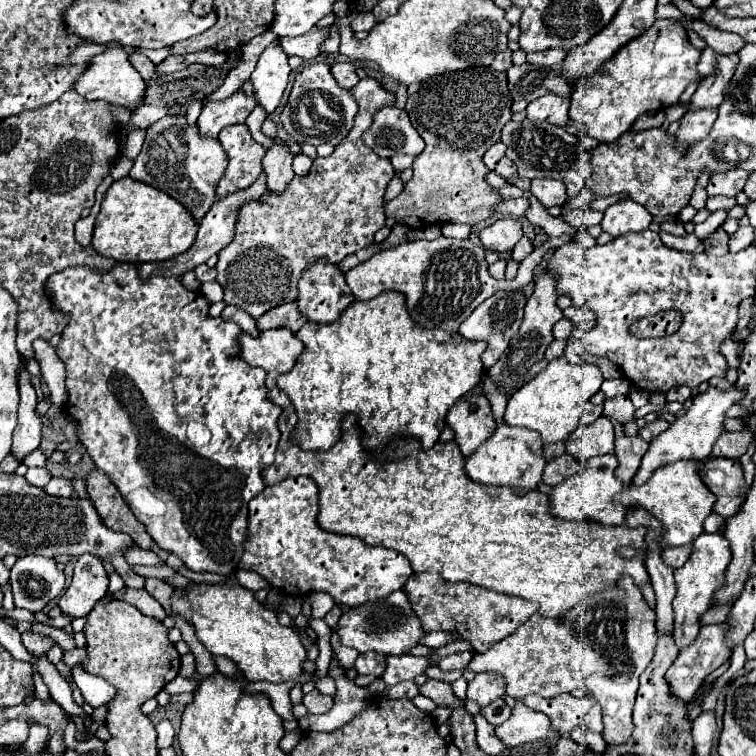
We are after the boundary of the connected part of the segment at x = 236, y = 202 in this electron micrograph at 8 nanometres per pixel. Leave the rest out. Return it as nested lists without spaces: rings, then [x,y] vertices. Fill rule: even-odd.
[[[261,173],[257,177],[257,181],[253,185],[249,185],[247,189],[241,189],[241,191],[235,191],[223,199],[219,199],[217,203],[213,203],[213,207],[209,209],[209,213],[201,219],[199,223],[199,233],[195,237],[195,243],[191,245],[189,251],[173,257],[173,259],[167,259],[167,261],[161,261],[161,263],[141,263],[141,275],[183,275],[187,271],[193,271],[193,267],[205,263],[211,255],[219,253],[223,247],[227,247],[231,243],[231,239],[235,237],[235,223],[237,223],[237,217],[239,217],[239,209],[245,205],[245,203],[251,203],[255,199],[259,199],[263,193],[267,191],[267,175]]]

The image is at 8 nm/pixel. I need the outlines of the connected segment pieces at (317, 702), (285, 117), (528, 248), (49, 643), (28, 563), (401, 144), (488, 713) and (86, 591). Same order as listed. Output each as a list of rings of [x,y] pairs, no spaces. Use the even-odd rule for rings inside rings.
[[[311,691],[303,697],[303,705],[309,713],[327,713],[333,707],[333,697],[321,695],[319,691]]]
[[[315,63],[307,65],[301,73],[295,75],[289,103],[281,113],[281,123],[289,133],[289,137],[297,143],[311,143],[315,147],[329,143],[337,147],[349,135],[355,115],[357,115],[357,101],[353,93],[337,85],[327,63]]]
[[[521,237],[521,241],[513,247],[513,259],[515,259],[517,263],[521,263],[531,251],[533,251],[533,243],[531,243],[527,237]]]
[[[25,631],[25,633],[21,635],[21,639],[23,639],[25,647],[29,649],[29,653],[31,653],[33,657],[43,657],[43,655],[49,653],[49,649],[51,649],[53,645],[57,645],[53,637],[45,637],[45,635],[39,635],[39,633],[33,633],[33,631]]]
[[[27,555],[17,559],[11,569],[11,587],[15,607],[27,611],[43,611],[43,607],[57,599],[65,587],[65,575],[57,569],[55,559],[41,555]]]
[[[381,107],[373,115],[373,123],[363,133],[361,139],[379,157],[387,157],[387,159],[399,153],[407,153],[415,157],[425,147],[421,135],[409,123],[407,113],[397,107]]]
[[[497,699],[497,701],[493,701],[493,703],[489,703],[489,705],[481,708],[481,713],[490,724],[497,727],[497,725],[501,725],[503,721],[509,719],[511,709],[507,707],[507,703],[505,703],[503,699]]]
[[[81,555],[75,563],[75,575],[67,591],[57,601],[57,607],[63,615],[77,619],[87,617],[93,609],[93,605],[105,597],[107,593],[107,573],[103,569],[103,563],[95,555]]]

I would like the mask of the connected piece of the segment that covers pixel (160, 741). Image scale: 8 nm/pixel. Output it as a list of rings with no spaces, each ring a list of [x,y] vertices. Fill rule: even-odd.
[[[163,719],[163,721],[159,721],[159,723],[155,725],[155,731],[157,731],[157,747],[159,747],[159,749],[171,747],[173,735],[175,735],[173,725],[171,725],[167,719]]]

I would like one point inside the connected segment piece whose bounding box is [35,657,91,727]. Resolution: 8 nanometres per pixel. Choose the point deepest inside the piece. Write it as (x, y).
(58, 689)

